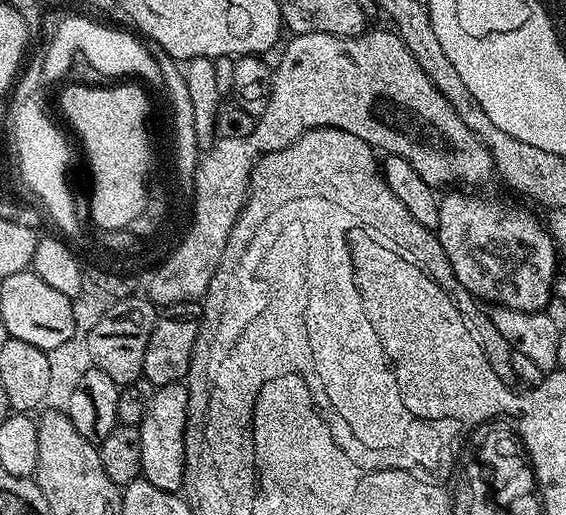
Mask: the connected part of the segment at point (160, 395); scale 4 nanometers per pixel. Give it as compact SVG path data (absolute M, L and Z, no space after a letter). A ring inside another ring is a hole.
M184 382L178 384L159 385L150 402L150 410L146 410L146 418L140 423L142 438L142 476L143 479L154 482L158 490L179 493L184 487L184 435L187 420L187 386Z

